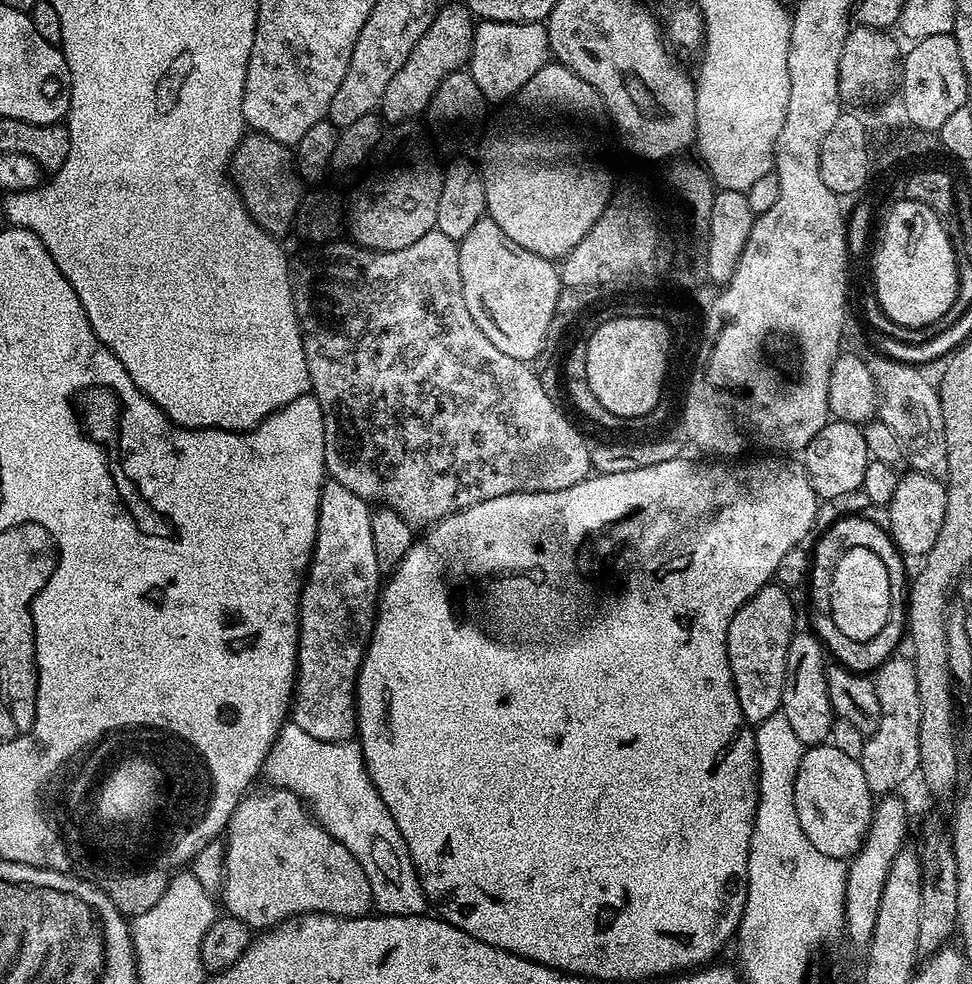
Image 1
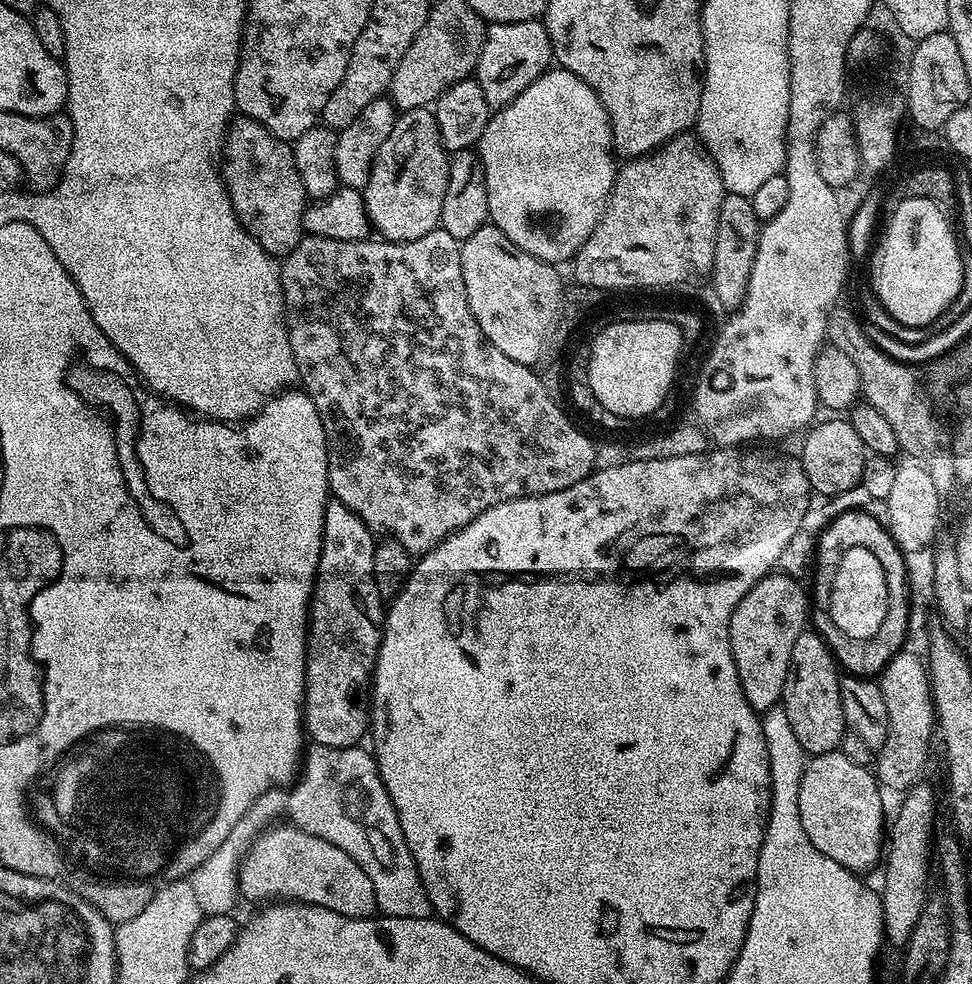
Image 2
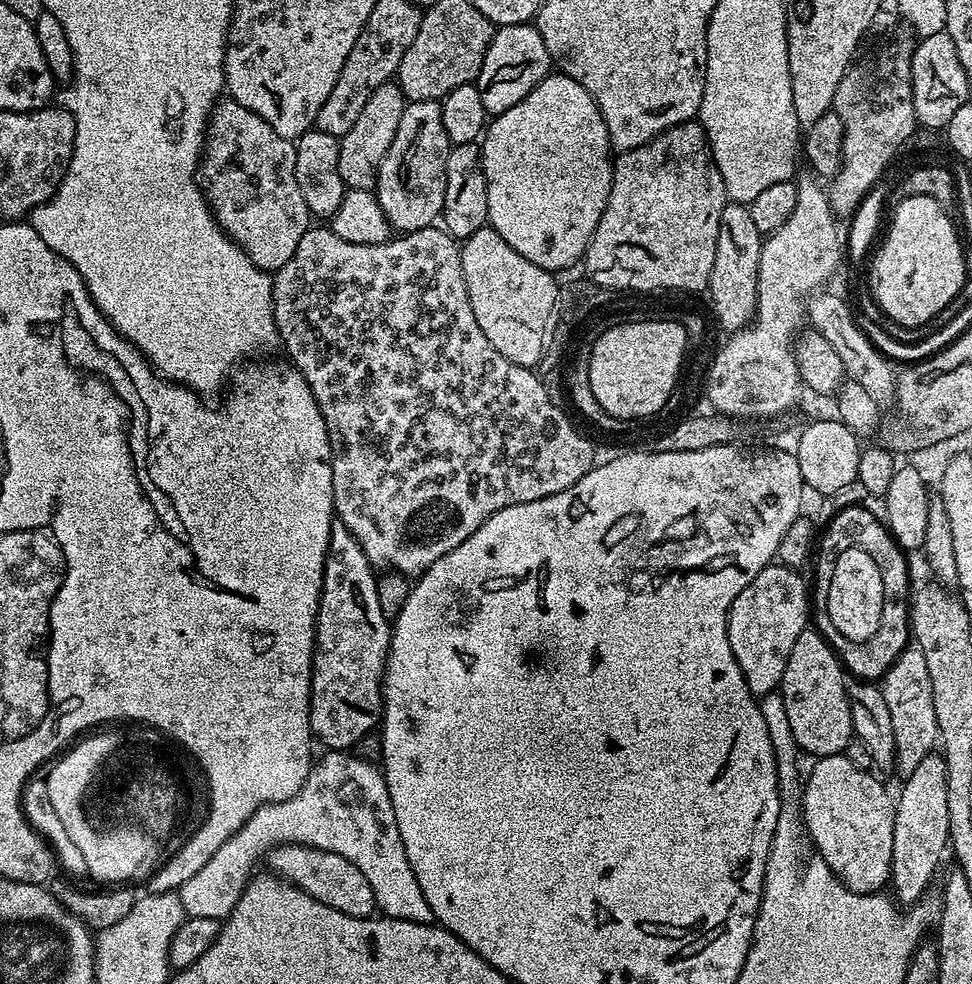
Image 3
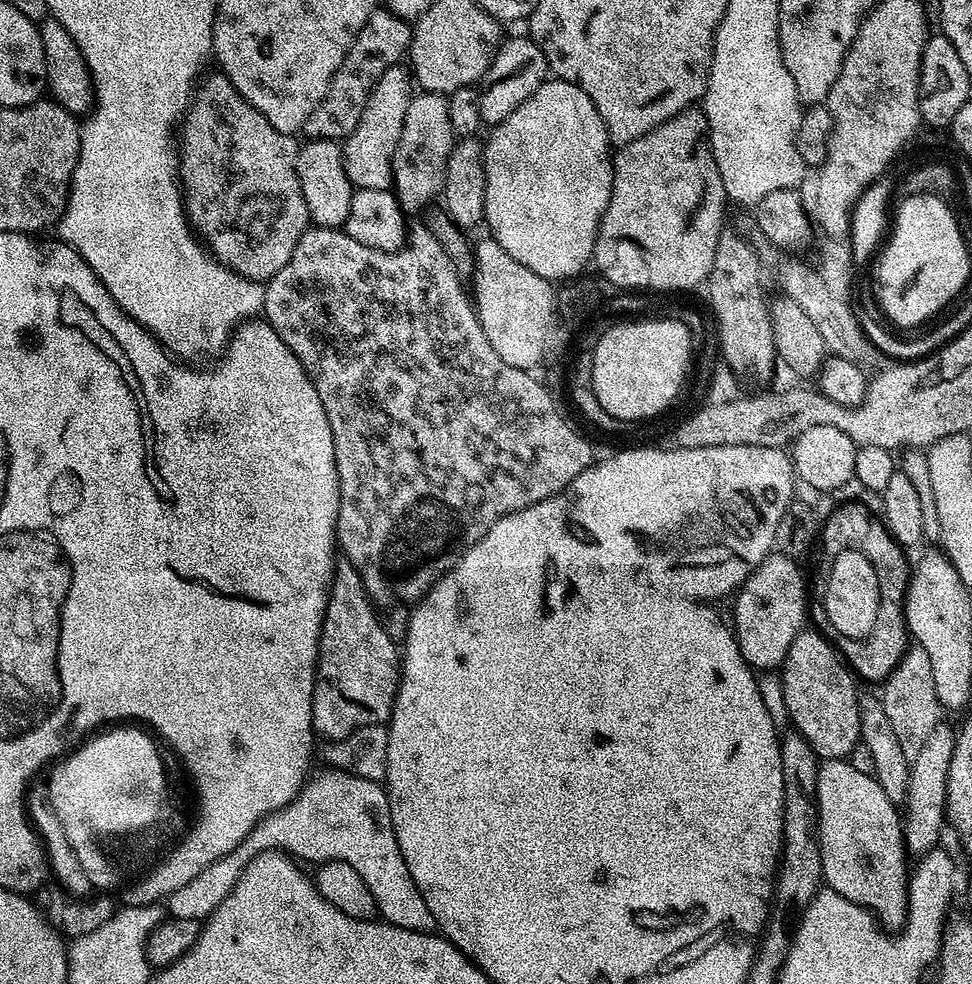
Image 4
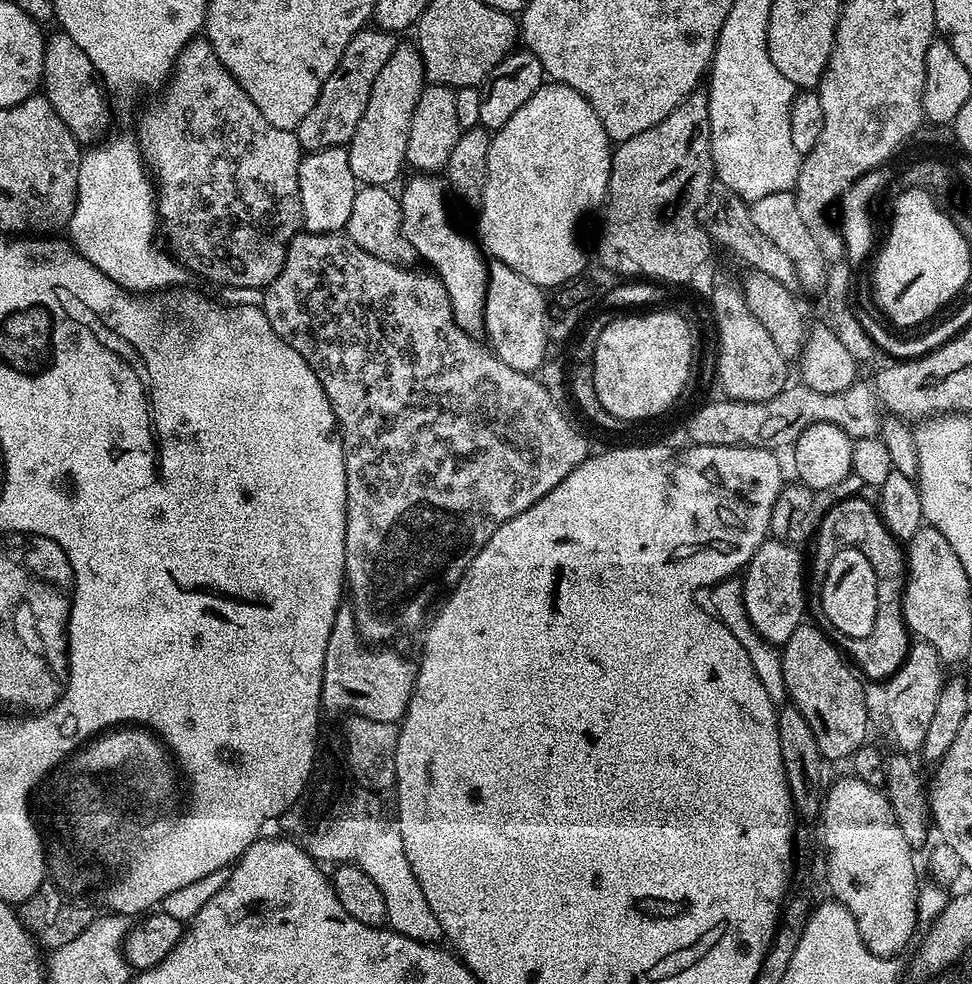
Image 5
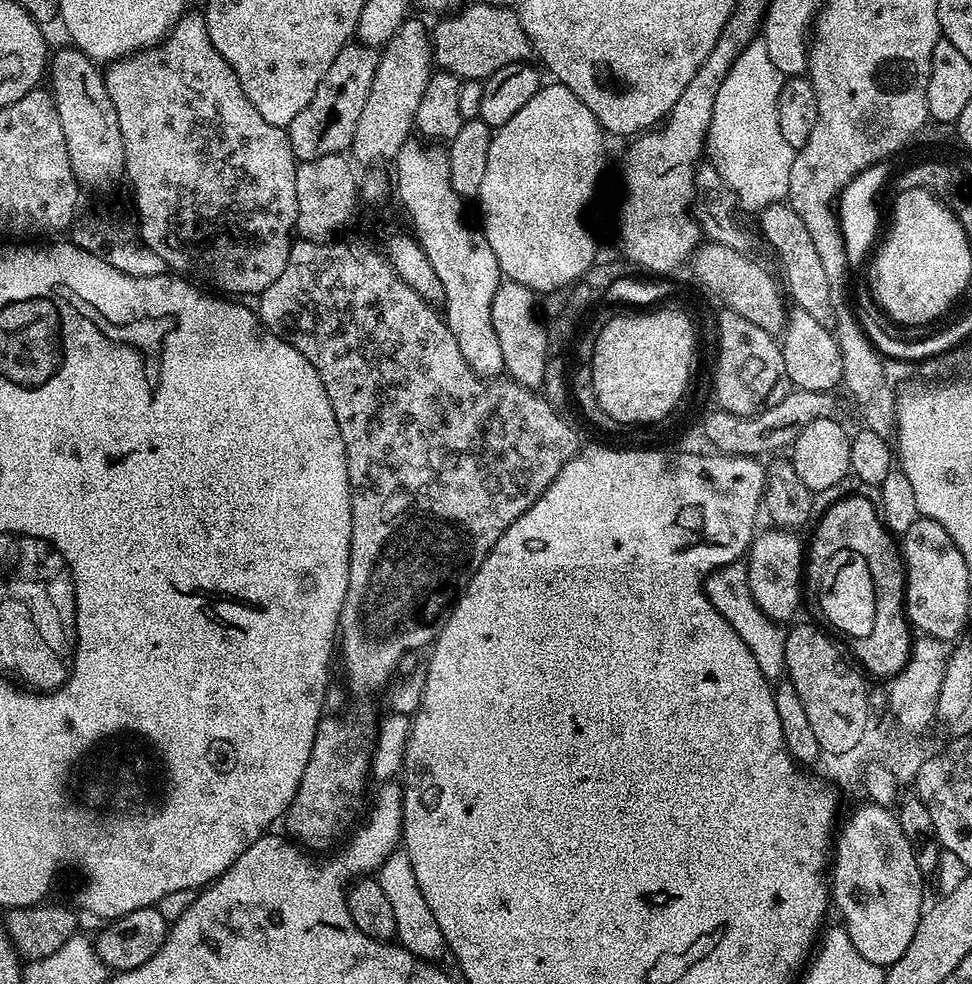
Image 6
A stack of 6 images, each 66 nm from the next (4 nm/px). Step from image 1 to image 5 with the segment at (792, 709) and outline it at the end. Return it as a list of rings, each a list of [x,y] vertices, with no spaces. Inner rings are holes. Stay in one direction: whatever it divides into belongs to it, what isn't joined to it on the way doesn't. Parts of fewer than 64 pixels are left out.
[[[801,622],[782,646],[782,678],[786,678],[791,707],[799,710],[802,718],[810,722],[810,730],[814,730],[818,750],[825,761],[847,761],[869,739],[868,700],[860,685],[861,677],[854,671],[845,653],[841,649],[840,653],[828,641],[827,635],[829,633],[815,623]]]

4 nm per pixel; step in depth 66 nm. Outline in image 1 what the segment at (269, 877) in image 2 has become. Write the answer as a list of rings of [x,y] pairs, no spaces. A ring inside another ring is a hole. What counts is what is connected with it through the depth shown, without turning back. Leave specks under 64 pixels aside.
[[[276,786],[271,789],[273,792],[256,792],[252,790],[247,793],[239,802],[234,810],[234,814],[230,818],[226,829],[226,837],[228,836],[228,844],[223,845],[224,849],[224,883],[222,885],[222,897],[224,896],[224,906],[222,908],[225,913],[234,918],[238,918],[244,924],[248,925],[252,930],[267,930],[275,928],[281,920],[290,920],[293,916],[303,916],[310,912],[323,912],[325,916],[347,916],[349,918],[359,918],[369,915],[373,911],[374,901],[372,899],[372,887],[366,878],[366,870],[362,870],[362,866],[354,858],[354,854],[350,854],[350,850],[346,850],[346,846],[342,846],[342,842],[338,842],[332,837],[326,829],[320,827],[311,815],[306,811],[306,805],[295,792],[284,786]]]

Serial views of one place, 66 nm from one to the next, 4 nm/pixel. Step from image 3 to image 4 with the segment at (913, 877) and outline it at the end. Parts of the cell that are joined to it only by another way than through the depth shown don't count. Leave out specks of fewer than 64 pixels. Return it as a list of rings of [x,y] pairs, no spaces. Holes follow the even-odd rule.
[[[947,722],[934,726],[930,738],[918,750],[918,754],[910,761],[910,782],[908,783],[908,797],[902,805],[902,823],[904,826],[904,846],[909,853],[923,854],[937,847],[941,843],[940,831],[946,828],[946,809],[948,807],[948,775],[950,774],[950,758],[954,754],[956,732]]]

